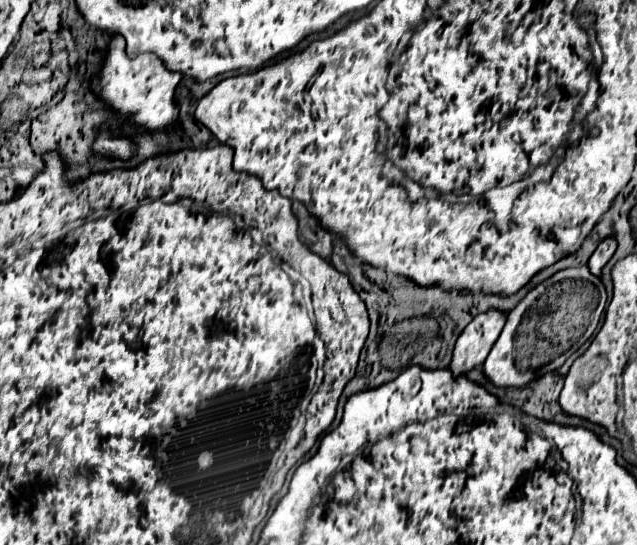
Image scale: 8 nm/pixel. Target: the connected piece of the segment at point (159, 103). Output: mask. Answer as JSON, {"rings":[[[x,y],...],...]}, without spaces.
{"rings":[[[114,38],[108,44],[108,58],[104,62],[100,76],[94,78],[92,90],[122,116],[128,116],[134,122],[144,124],[148,130],[164,130],[178,118],[178,110],[174,106],[174,88],[178,86],[180,78],[182,74],[168,70],[162,64],[162,60],[152,52],[128,58],[124,50],[124,40]]]}

